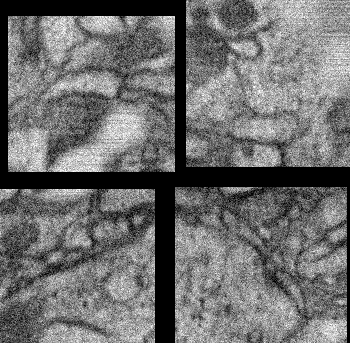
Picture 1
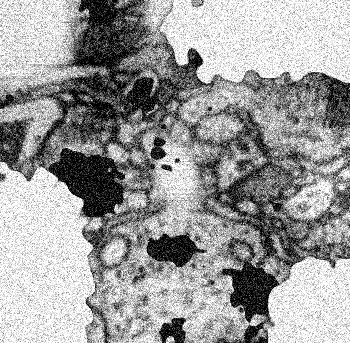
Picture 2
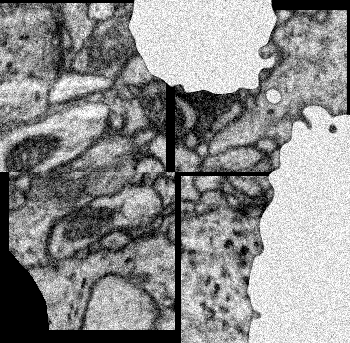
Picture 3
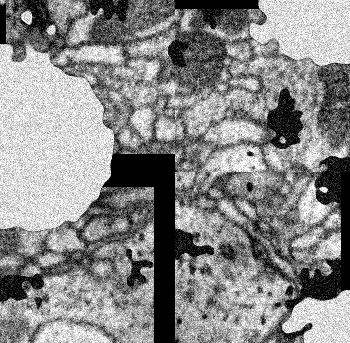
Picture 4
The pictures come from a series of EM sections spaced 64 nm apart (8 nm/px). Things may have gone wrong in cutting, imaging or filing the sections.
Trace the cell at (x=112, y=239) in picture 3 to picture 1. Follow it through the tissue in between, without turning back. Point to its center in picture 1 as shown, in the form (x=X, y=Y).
(x=29, y=269)

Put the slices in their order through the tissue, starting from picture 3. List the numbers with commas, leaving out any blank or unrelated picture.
3, 2, 4, 1

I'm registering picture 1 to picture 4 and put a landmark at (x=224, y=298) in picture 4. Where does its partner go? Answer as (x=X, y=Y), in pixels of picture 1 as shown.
(x=233, y=317)

